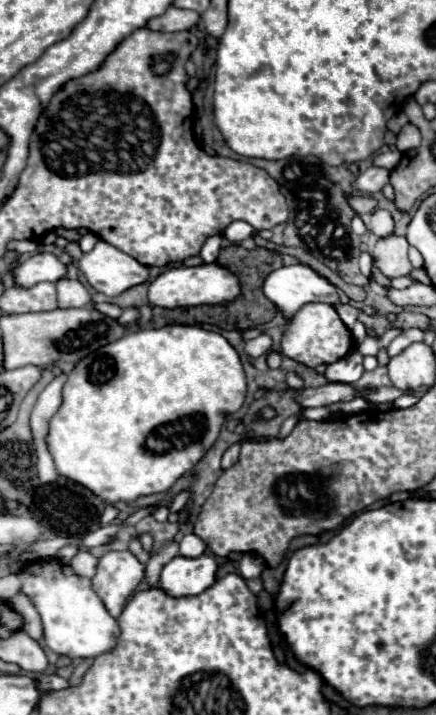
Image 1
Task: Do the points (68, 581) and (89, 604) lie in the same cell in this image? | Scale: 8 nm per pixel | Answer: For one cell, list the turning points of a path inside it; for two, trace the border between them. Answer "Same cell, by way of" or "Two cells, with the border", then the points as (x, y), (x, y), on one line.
Same cell, by way of (76, 596)

